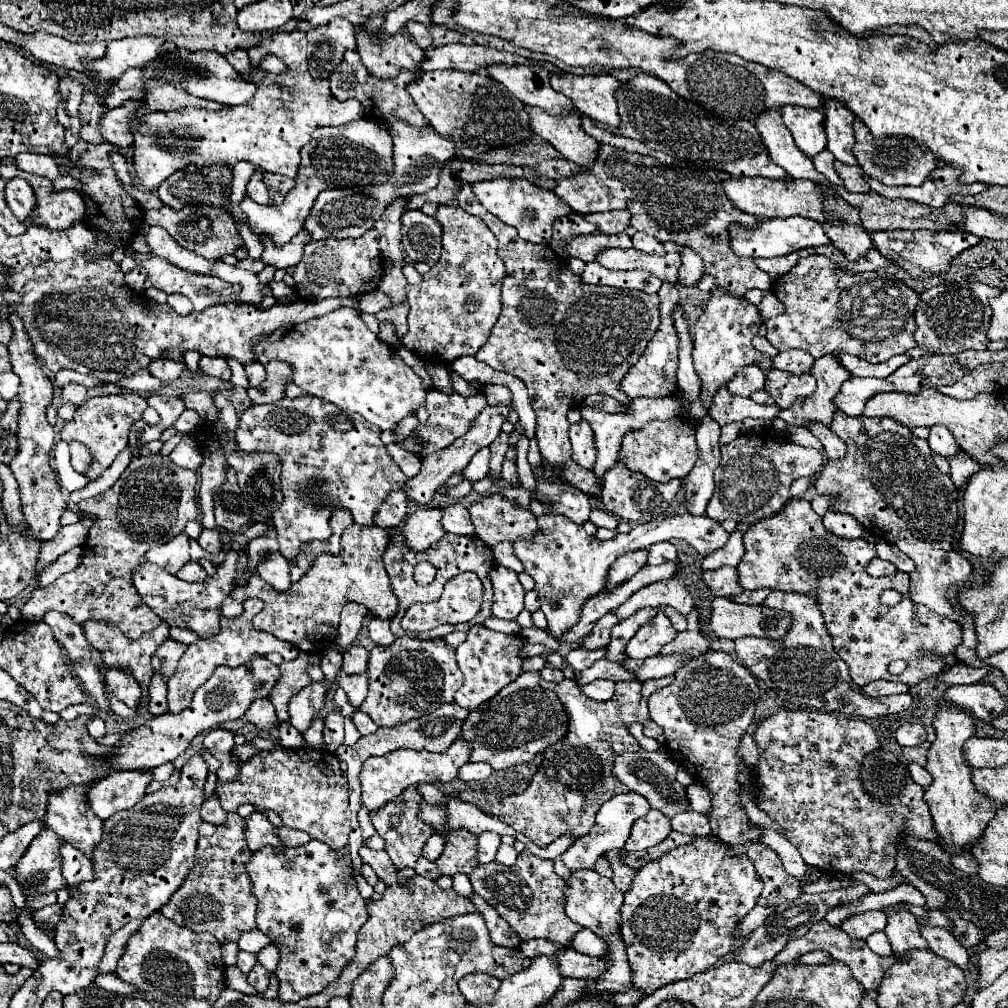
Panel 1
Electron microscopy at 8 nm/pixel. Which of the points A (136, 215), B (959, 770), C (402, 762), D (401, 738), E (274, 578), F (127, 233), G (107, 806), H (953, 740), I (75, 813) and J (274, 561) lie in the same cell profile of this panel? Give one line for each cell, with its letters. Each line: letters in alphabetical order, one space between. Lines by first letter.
A F
B H
C
D
E J
G
I

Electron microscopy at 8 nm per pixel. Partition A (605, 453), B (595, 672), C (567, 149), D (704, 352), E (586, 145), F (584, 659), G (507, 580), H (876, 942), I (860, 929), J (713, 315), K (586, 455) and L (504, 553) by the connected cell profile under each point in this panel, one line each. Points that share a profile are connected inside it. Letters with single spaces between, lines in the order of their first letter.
A
B
C E
D J
F
G
H
I
K
L

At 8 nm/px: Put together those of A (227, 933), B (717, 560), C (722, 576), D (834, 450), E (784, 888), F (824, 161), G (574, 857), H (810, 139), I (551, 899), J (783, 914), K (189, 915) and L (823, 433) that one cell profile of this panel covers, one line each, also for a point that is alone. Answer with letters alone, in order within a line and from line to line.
A K
B
C
D L
E
F
G
H
I
J

